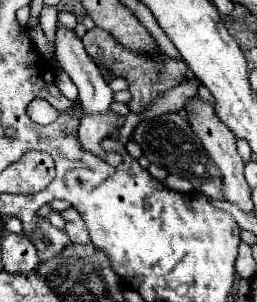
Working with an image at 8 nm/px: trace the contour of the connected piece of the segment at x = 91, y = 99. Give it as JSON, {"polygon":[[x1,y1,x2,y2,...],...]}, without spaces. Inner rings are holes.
{"polygon":[[57,22,55,30,55,58,61,70,65,70,79,88,81,104,91,112,107,112,113,102,113,90,103,80,99,66,89,58,81,38,73,30]]}

